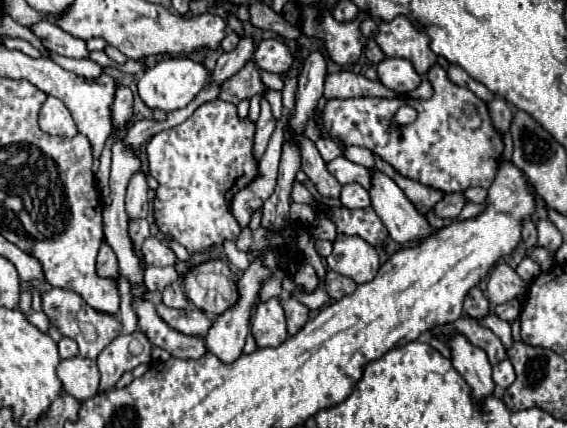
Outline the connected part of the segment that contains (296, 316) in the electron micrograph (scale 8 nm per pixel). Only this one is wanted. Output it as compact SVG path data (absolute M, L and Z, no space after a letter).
M280 296L280 304L286 314L288 336L294 336L306 324L310 310L304 304L300 304L298 300L294 300L294 296Z

